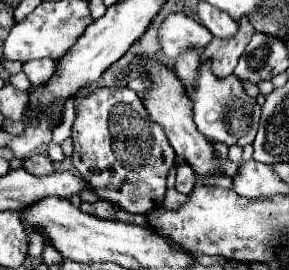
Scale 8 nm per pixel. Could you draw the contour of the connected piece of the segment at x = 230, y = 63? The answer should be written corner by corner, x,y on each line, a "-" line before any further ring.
239,22
237,38
231,38
231,40
213,38
213,42
201,54
201,62
211,62
211,70
217,78
231,76
253,34
255,34
255,28
251,26
251,22

